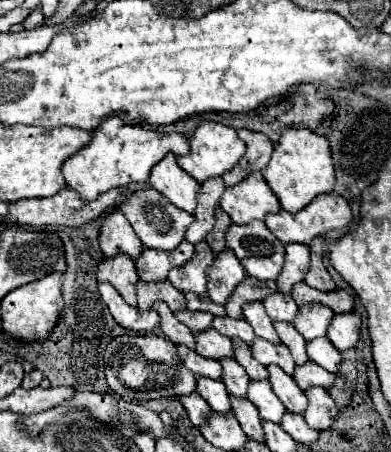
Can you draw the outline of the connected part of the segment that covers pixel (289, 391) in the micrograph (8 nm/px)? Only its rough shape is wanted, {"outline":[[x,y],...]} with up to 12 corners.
{"outline":[[269,366],[269,382],[287,412],[305,414],[303,390],[279,366]]}

